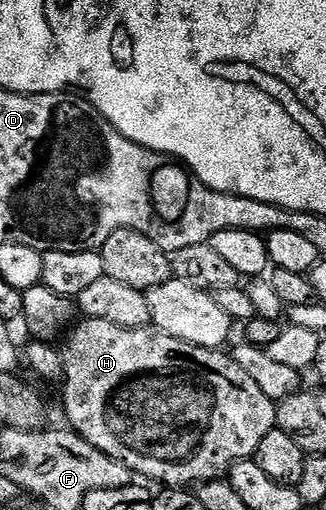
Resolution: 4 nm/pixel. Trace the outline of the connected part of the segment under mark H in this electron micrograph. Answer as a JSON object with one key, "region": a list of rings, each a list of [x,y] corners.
{"region":[[[84,318],[81,323],[81,326],[76,324],[71,327],[72,339],[62,346],[64,356],[62,387],[64,386],[64,414],[68,417],[67,425],[77,434],[81,434],[87,442],[94,444],[94,448],[98,448],[106,456],[126,464],[141,479],[153,478],[154,481],[161,482],[159,485],[164,488],[192,488],[197,484],[215,482],[223,479],[235,462],[249,461],[255,455],[258,444],[262,444],[266,432],[276,429],[277,403],[272,402],[270,396],[266,396],[266,392],[258,388],[258,384],[254,384],[253,378],[243,368],[238,368],[231,353],[223,349],[211,350],[195,346],[186,340],[178,340],[169,334],[161,334],[155,328],[135,330],[118,324],[110,324],[110,320],[94,320],[93,318]]]}

